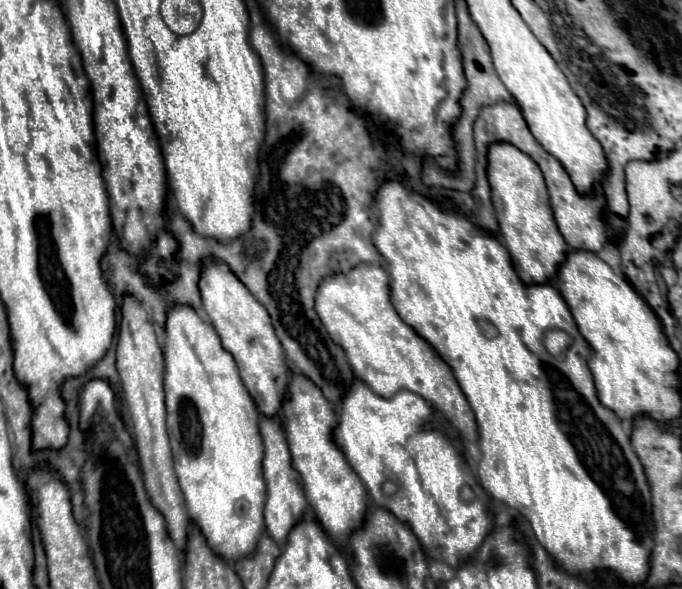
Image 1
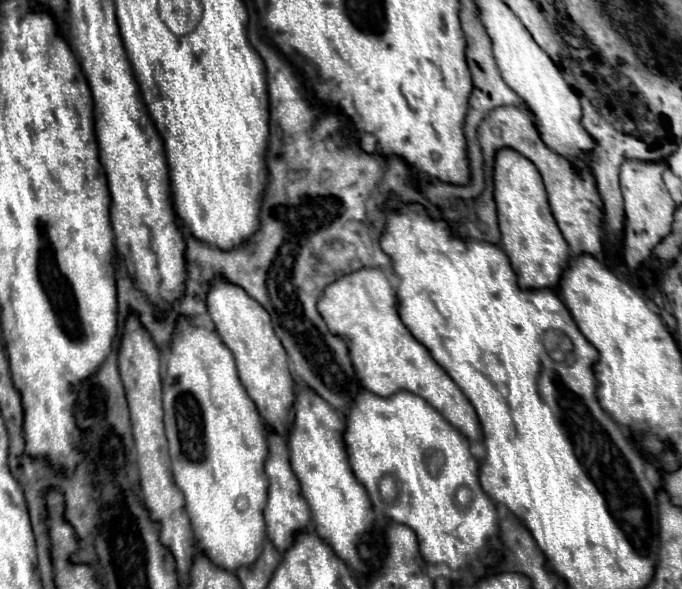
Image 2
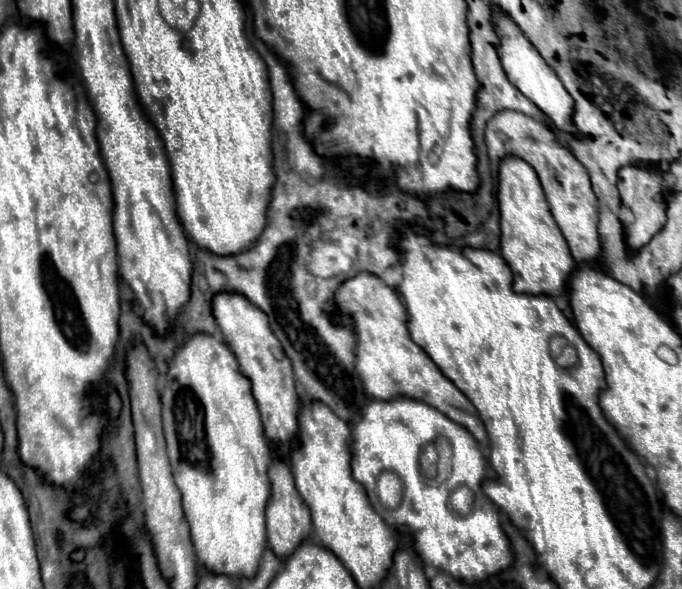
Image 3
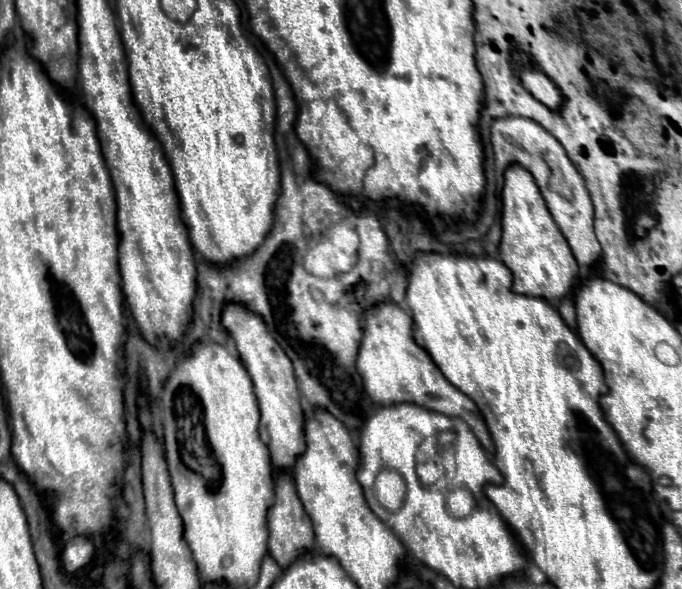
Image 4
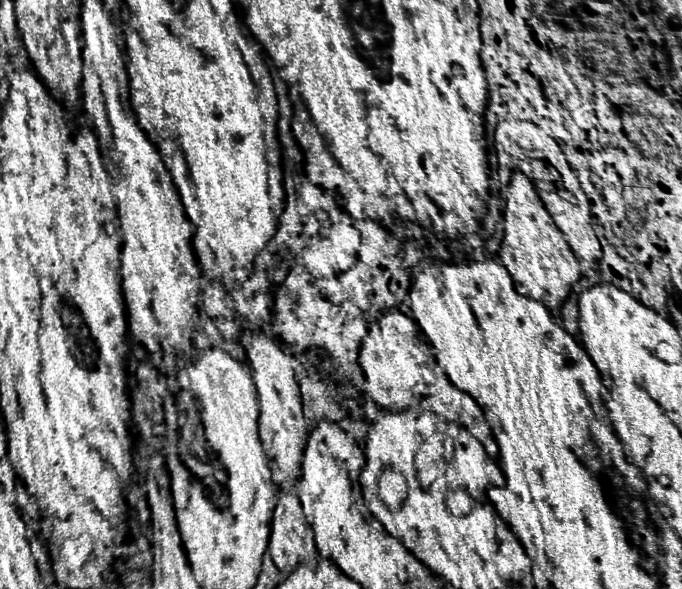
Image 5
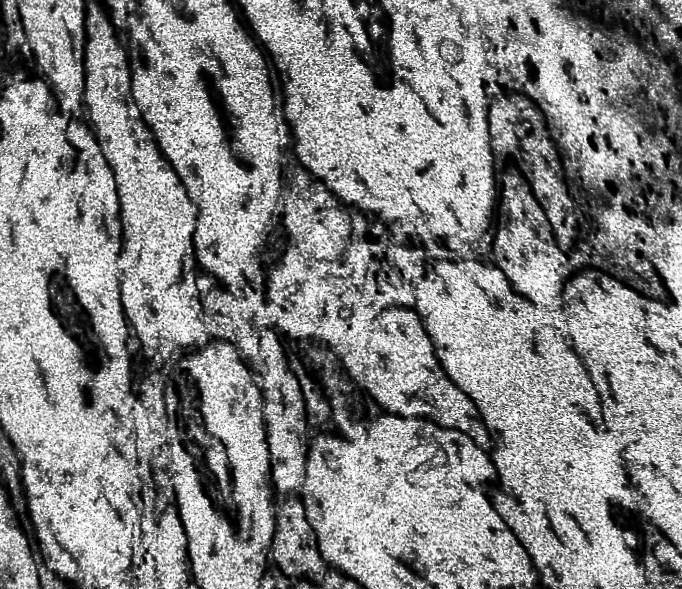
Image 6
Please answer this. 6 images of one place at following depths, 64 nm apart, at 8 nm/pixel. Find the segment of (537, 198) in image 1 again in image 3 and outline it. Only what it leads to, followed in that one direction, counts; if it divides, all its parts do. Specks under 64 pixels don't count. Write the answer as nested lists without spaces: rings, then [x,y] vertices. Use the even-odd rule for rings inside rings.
[[[508,156],[500,164],[498,206],[502,228],[500,254],[514,272],[514,292],[532,294],[528,284],[544,284],[544,288],[548,288],[548,296],[556,296],[560,290],[564,294],[568,288],[568,276],[574,268],[574,258],[550,214],[534,168],[516,156]]]

